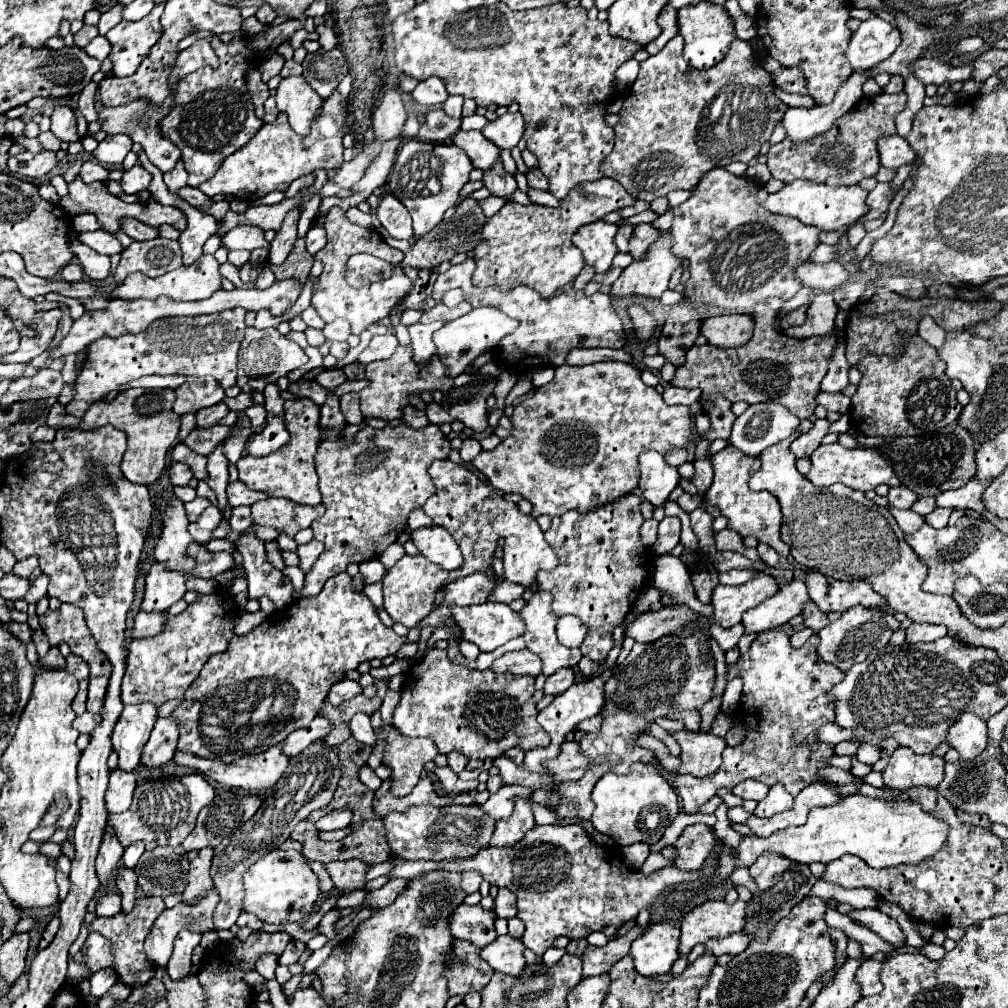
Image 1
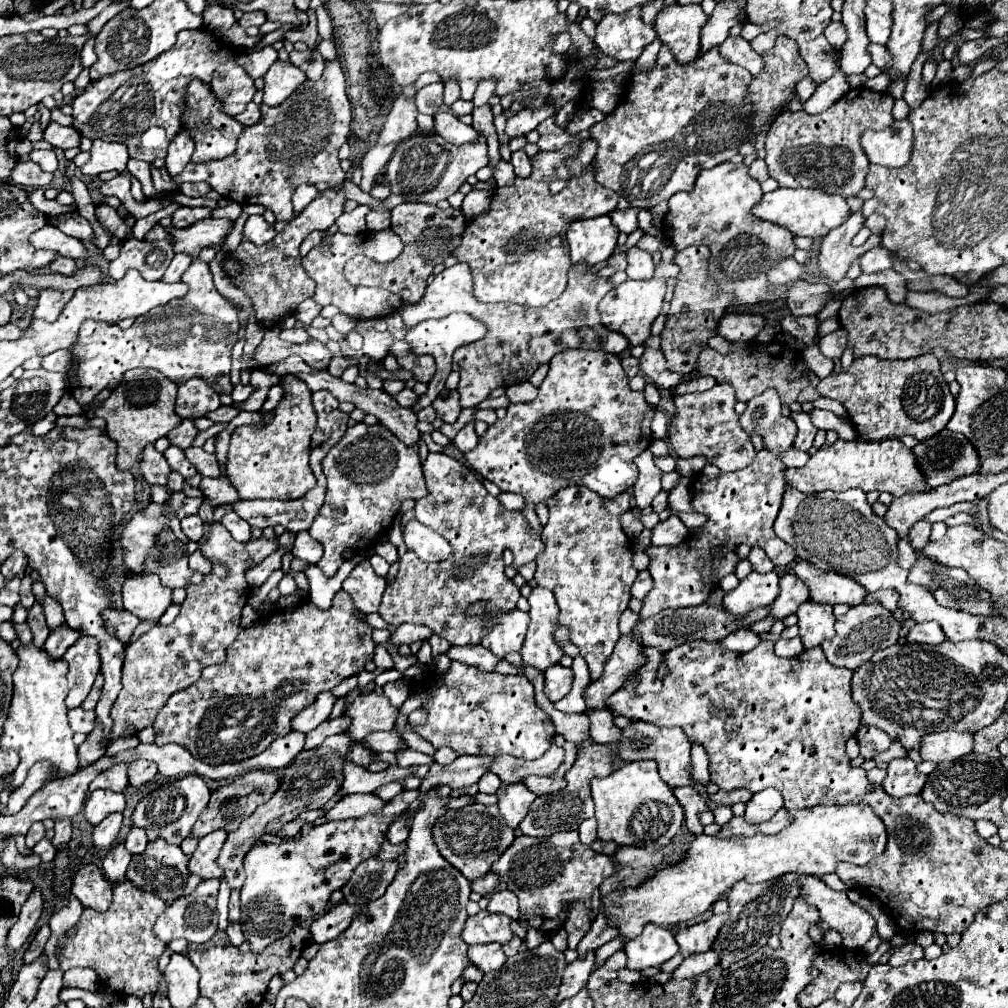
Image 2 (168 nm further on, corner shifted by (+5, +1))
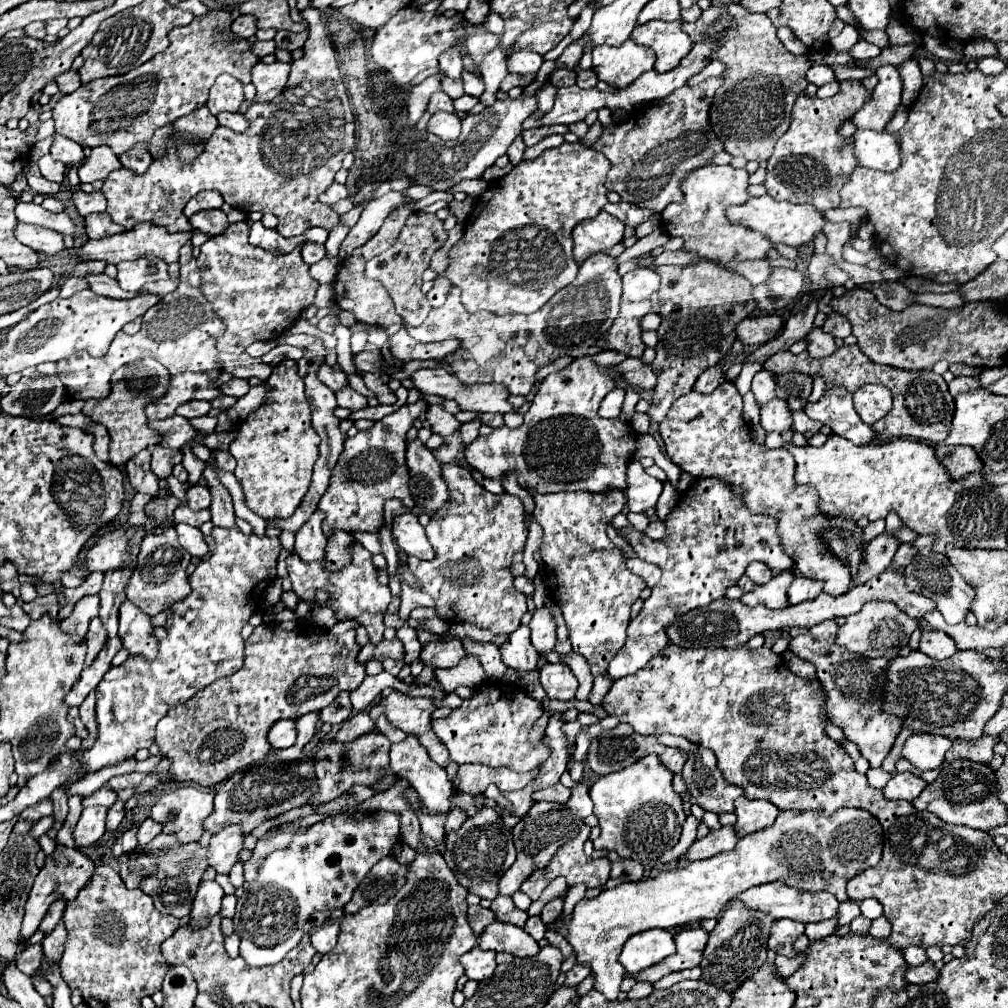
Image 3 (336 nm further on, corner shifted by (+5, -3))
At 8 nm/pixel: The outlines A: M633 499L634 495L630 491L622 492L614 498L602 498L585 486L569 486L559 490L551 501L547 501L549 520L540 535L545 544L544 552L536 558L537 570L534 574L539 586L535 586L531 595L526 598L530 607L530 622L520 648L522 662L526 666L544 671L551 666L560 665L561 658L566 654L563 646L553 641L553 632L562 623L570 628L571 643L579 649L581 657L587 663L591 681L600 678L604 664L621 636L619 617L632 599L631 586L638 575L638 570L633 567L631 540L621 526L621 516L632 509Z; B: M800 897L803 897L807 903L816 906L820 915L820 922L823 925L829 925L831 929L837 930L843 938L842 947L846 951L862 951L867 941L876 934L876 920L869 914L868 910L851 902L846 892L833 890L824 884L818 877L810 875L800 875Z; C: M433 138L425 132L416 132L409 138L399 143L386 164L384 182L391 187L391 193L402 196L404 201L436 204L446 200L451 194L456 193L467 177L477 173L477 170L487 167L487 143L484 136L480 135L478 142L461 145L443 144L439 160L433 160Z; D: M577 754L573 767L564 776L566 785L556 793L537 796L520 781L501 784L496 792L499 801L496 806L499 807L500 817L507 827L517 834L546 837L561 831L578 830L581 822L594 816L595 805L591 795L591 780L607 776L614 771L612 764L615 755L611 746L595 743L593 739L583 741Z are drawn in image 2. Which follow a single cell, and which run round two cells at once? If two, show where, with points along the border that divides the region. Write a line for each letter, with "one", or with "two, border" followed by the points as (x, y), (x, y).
A: two, border (539, 586), (546, 587), (553, 595), (558, 608), (557, 621), (559, 623)
B: one
C: one
D: two, border (537, 796), (530, 804), (528, 812), (522, 818), (516, 830)

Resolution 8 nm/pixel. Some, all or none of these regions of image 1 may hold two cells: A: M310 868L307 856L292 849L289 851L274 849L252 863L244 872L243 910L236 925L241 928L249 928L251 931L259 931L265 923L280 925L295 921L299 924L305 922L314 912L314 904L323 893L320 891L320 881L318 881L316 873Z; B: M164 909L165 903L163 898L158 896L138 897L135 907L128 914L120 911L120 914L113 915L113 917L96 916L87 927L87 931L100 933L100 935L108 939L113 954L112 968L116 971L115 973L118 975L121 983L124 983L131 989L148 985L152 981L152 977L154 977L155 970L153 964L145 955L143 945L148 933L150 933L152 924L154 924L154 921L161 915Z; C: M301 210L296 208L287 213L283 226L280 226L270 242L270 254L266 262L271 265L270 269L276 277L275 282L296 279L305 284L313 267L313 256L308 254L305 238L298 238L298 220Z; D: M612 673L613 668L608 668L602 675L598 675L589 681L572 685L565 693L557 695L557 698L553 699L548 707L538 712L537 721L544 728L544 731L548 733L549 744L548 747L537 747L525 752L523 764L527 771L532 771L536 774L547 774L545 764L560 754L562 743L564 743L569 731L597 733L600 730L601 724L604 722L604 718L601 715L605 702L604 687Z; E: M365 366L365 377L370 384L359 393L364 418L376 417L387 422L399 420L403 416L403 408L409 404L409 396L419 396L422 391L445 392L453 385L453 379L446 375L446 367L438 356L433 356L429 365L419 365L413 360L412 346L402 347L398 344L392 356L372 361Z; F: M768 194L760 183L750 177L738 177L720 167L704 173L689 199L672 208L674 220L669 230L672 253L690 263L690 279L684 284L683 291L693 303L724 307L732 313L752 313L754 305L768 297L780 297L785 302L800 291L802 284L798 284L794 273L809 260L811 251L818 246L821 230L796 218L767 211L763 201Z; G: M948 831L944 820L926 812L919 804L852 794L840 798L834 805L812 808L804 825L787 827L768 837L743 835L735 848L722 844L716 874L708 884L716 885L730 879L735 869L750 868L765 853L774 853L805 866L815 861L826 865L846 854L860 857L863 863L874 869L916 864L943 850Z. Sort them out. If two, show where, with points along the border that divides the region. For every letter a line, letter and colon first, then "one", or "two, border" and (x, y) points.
A: two, border (242, 910), (251, 912), (264, 923)
B: one
C: two, border (298, 238), (287, 254), (287, 257), (280, 264), (271, 266)
D: two, border (600, 713), (582, 720), (573, 730)
E: one
F: one
G: one

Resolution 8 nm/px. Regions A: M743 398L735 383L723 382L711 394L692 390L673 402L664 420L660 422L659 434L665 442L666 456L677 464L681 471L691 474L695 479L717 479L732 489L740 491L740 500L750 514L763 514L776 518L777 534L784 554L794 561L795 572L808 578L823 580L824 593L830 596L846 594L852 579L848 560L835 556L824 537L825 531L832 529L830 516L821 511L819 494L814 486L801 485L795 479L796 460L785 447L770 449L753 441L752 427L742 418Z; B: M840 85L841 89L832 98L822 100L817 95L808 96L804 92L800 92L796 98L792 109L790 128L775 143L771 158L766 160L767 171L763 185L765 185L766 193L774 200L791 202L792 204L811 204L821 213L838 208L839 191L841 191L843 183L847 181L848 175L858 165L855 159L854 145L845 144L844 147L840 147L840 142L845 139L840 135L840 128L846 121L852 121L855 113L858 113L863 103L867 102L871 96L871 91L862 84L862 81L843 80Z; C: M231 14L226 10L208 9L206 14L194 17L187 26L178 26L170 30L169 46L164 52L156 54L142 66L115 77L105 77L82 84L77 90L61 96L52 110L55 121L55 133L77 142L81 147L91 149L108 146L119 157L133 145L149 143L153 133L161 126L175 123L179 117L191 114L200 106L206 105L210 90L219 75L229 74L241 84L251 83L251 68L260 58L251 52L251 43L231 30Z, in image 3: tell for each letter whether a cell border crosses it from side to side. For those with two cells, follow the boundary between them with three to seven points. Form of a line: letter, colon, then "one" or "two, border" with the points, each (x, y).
A: one
B: one
C: one

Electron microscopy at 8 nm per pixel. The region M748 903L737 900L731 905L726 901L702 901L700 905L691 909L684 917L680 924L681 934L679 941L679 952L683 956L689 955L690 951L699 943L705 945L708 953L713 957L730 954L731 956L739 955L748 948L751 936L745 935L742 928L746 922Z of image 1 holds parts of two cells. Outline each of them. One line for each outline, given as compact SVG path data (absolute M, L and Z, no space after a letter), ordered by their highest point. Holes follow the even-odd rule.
M737 900L731 905L726 901L702 901L691 909L680 924L679 952L683 956L699 943L705 945L711 939L724 939L740 933L746 922L748 903Z
M743 931L733 933L724 939L711 939L705 944L705 951L712 953L713 957L730 954L731 956L739 955L748 948L751 936L745 935Z

